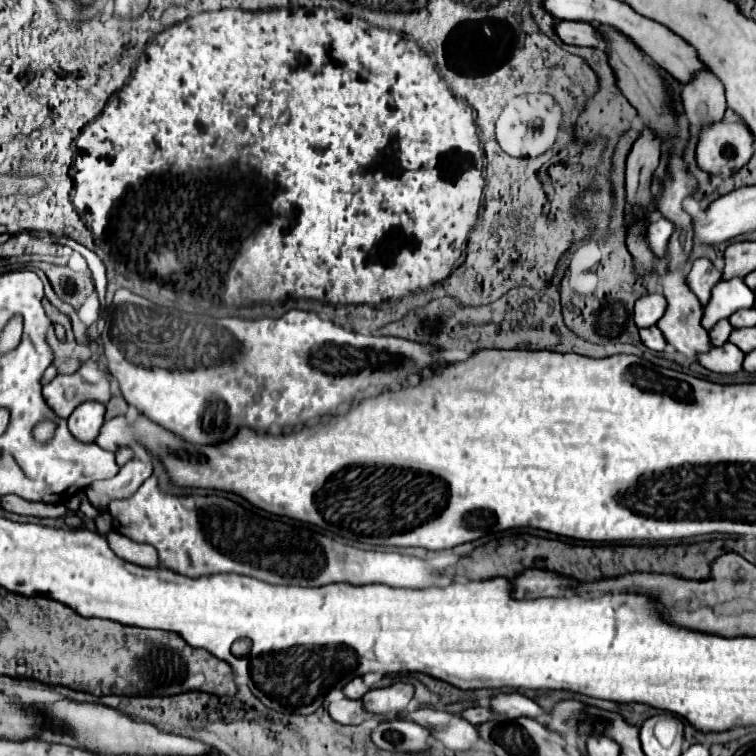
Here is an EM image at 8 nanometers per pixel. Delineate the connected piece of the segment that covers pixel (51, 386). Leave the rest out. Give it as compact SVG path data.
M95 352L93 358L87 360L75 374L57 374L49 384L43 386L43 398L57 416L67 418L77 408L77 404L85 400L107 402L111 398L107 372L97 370L97 360L99 356Z

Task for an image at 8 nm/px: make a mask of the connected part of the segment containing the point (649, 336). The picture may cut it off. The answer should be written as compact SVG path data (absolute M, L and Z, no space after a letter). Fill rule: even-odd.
M653 326L653 328L641 328L639 332L641 332L641 340L643 340L643 344L647 348L651 348L655 352L663 352L665 350L667 344L665 344L665 338L663 338L663 334L661 334L661 330L657 326Z

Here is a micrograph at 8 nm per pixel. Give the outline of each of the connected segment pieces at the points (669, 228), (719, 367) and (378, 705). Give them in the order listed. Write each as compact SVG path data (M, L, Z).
M657 216L649 224L649 244L657 252L657 256L665 256L667 254L667 244L669 244L669 238L671 238L673 230L675 230L673 222L667 220L665 216Z
M725 342L721 348L713 348L705 356L697 356L697 362L711 372L719 374L737 374L743 368L745 354L731 342Z
M393 684L389 688L371 688L363 698L363 708L377 716L397 716L407 710L409 700L413 698L411 684Z

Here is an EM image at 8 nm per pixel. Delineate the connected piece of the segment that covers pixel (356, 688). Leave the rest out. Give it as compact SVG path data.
M353 678L349 684L345 684L343 692L345 692L345 696L347 696L347 698L353 698L353 700L357 700L357 698L361 698L361 696L367 692L367 688L363 686L361 678Z

